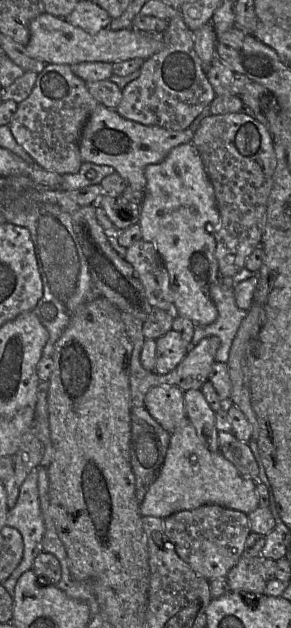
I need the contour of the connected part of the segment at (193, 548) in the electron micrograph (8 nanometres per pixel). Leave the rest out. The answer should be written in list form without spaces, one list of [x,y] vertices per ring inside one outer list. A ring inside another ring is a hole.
[[[217,504],[176,512],[164,518],[165,533],[177,554],[207,580],[226,578],[243,556],[251,533],[248,514]]]

